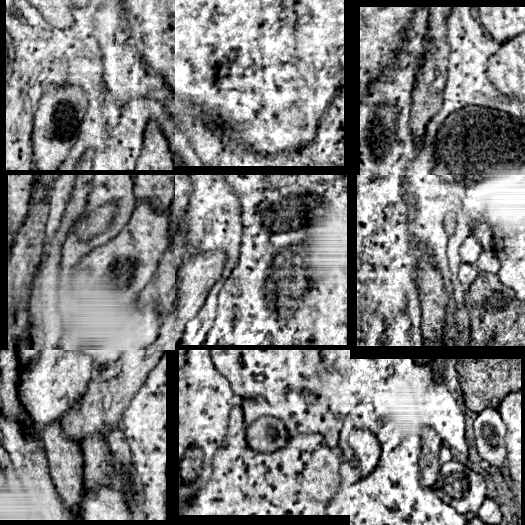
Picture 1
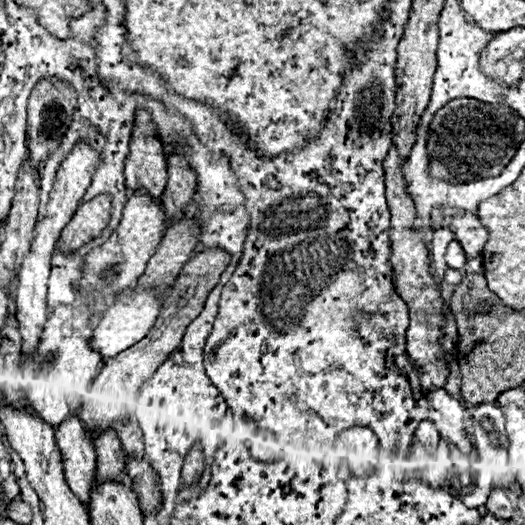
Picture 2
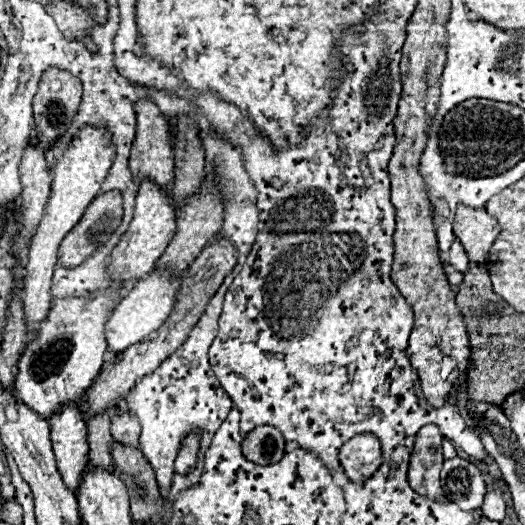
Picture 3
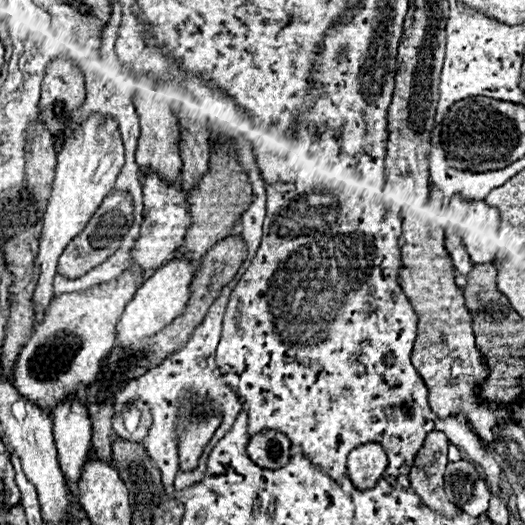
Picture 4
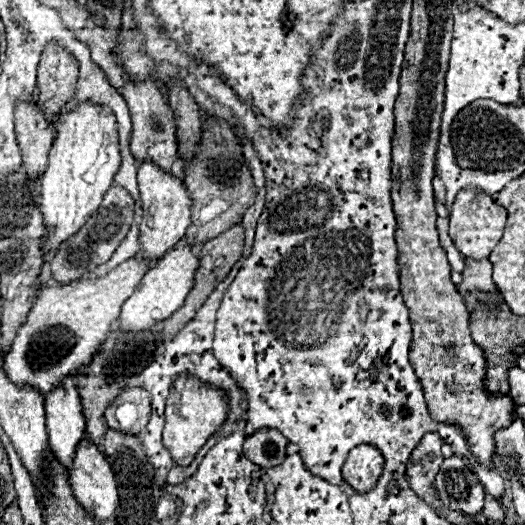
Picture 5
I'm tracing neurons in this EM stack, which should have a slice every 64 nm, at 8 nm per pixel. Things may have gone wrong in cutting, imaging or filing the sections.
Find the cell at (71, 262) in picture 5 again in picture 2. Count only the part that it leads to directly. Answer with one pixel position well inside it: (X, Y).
(91, 218)

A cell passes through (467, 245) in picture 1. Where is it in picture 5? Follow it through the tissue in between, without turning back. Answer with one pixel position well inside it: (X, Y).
(456, 260)

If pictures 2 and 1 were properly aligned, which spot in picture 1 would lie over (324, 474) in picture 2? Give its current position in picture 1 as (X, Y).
(322, 464)

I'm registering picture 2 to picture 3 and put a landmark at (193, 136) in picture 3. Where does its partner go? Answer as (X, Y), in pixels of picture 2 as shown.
(188, 135)

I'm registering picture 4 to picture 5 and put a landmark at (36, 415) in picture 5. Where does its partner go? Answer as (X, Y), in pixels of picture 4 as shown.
(41, 418)

